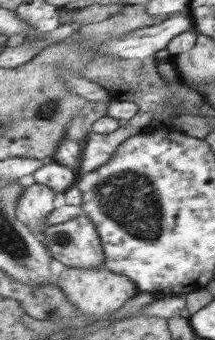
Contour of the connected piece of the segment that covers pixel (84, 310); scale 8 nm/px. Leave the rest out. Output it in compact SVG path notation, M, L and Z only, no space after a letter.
M105 265L94 270L68 267L63 271L56 283L63 289L66 299L70 303L74 303L74 307L80 311L80 314L98 320L104 320L110 313L124 307L124 301L134 297L134 293L136 293L134 282L109 271Z

